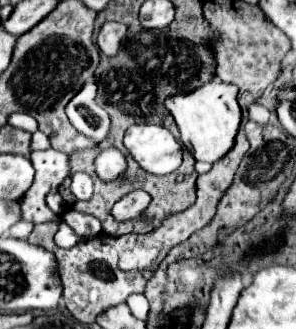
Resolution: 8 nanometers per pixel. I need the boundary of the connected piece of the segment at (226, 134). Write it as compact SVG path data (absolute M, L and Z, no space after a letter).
M213 77L211 81L189 93L171 95L169 99L165 99L165 109L173 115L181 131L183 145L189 149L191 143L191 155L195 157L195 161L215 163L217 159L221 159L221 155L225 155L233 147L241 123L241 107L237 103L235 85L223 83L217 77Z

